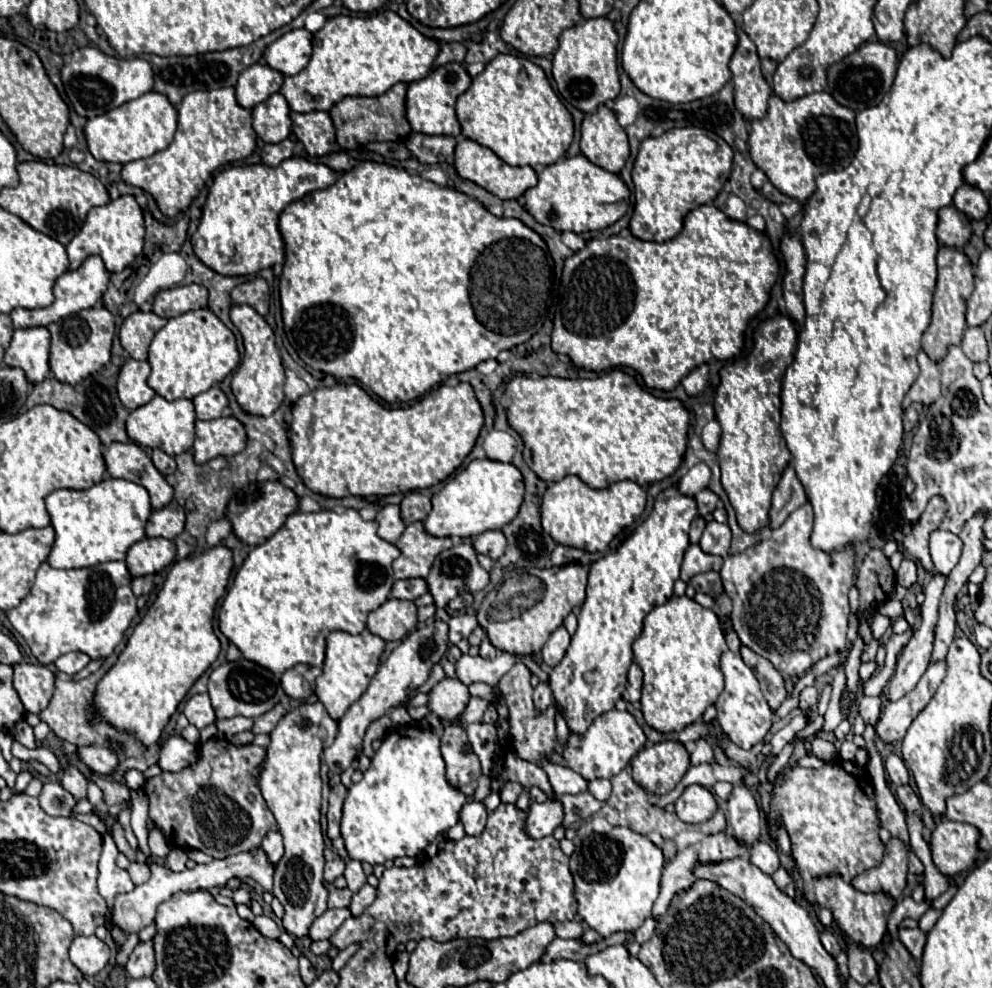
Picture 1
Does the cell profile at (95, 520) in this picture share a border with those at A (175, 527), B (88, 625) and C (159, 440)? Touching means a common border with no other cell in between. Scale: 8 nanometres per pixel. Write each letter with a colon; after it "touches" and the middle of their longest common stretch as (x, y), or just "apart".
A: touches (146, 523)
B: touches (83, 568)
C: apart

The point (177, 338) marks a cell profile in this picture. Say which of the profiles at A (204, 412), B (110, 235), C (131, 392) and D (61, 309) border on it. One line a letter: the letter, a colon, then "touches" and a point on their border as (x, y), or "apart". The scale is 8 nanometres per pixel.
A: touches (205, 390)
B: apart
C: touches (148, 377)
D: apart

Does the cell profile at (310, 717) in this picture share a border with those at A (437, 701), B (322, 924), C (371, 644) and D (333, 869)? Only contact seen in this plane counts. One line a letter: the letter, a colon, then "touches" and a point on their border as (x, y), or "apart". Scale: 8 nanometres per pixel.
A: apart
B: touches (314, 920)
C: touches (326, 710)
D: touches (323, 873)

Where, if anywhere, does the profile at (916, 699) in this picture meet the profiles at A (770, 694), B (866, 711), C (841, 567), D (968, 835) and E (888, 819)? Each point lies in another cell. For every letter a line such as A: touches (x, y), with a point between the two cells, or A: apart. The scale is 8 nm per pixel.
A: apart
B: touches (878, 717)
C: apart
D: apart
E: touches (875, 733)

